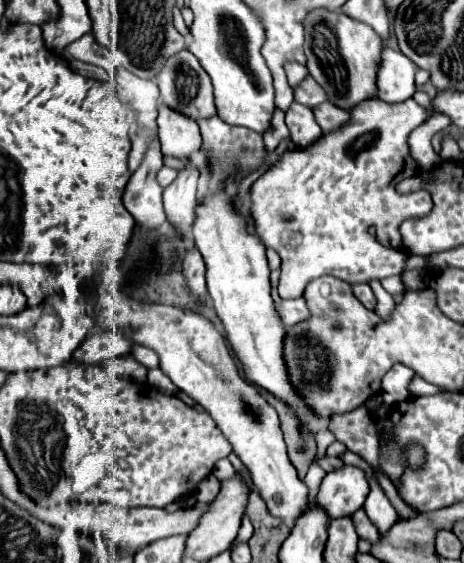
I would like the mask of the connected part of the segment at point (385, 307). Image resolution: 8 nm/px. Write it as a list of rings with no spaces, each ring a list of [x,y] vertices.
[[[370,280],[368,284],[370,284],[372,292],[374,292],[374,294],[376,294],[376,298],[378,298],[376,314],[378,314],[378,316],[382,316],[382,318],[388,318],[388,314],[392,312],[392,306],[396,306],[396,304],[394,304],[394,300],[392,300],[392,296],[382,288],[380,280]]]

